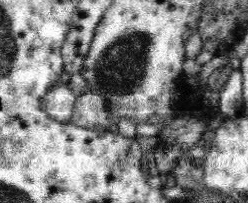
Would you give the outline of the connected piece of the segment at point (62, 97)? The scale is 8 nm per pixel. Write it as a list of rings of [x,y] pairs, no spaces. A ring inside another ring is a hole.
[[[68,83],[54,84],[43,97],[43,110],[50,118],[60,122],[70,122],[74,113],[75,100],[74,95]]]

